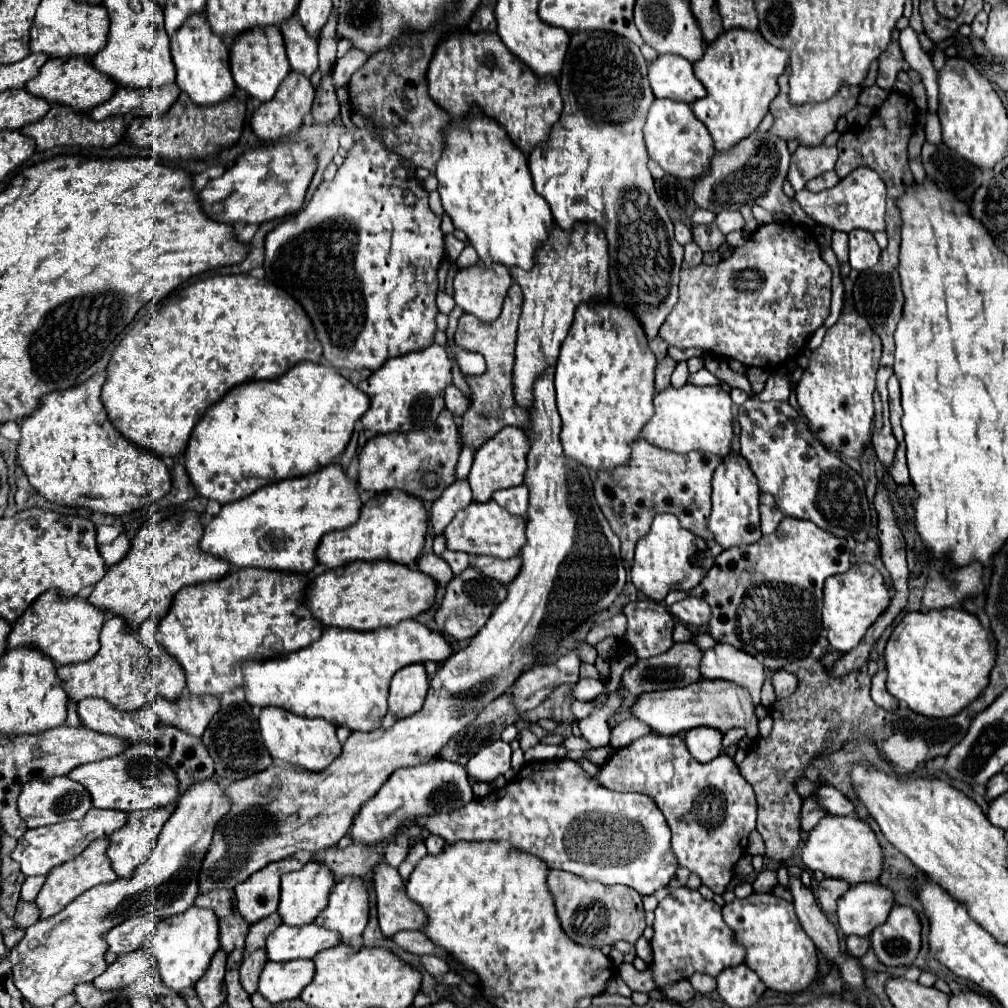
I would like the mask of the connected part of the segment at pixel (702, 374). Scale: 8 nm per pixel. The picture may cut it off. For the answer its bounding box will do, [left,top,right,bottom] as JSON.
[689,368,719,386]

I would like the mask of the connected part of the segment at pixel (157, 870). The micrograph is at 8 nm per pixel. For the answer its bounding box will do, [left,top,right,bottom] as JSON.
[9,776,229,1006]

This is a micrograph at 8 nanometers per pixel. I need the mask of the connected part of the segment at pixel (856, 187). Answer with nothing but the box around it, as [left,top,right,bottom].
[794,168,885,232]

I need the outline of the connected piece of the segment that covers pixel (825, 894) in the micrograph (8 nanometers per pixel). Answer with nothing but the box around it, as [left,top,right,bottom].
[817,878,849,912]

